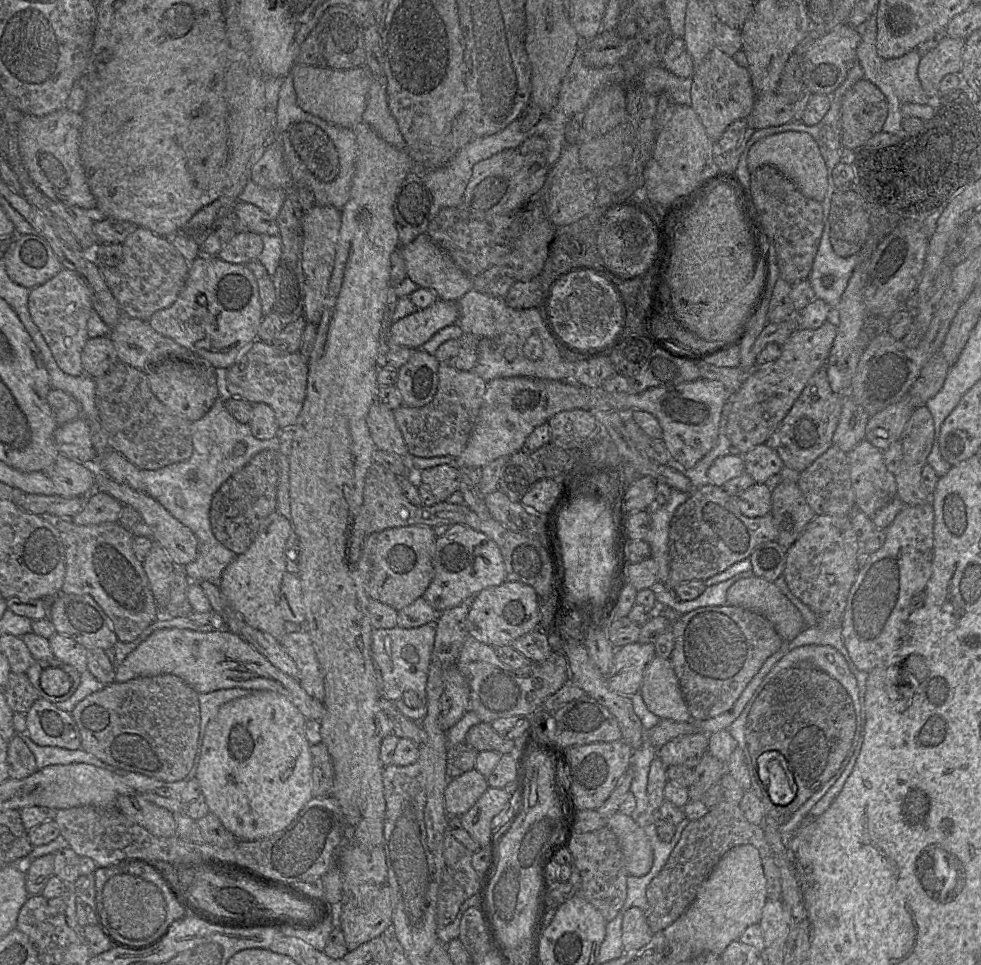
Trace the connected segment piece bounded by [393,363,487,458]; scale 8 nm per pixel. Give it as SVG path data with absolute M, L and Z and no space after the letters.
M445 363L438 368L438 386L433 400L423 407L401 405L393 410L407 451L418 457L459 457L465 449L478 415L487 382L476 373L460 371Z

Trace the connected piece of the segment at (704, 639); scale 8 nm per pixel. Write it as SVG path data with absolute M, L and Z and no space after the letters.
M742 607L697 608L672 624L674 648L670 661L693 721L704 721L730 710L768 657L784 641L763 615Z

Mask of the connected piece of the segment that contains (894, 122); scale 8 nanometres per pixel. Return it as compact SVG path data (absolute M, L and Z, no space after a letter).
M872 14L856 29L860 35L860 43L857 48L857 61L863 69L864 78L875 84L887 100L888 114L882 131L903 135L901 106L904 103L928 104L934 109L939 107L939 96L929 97L923 90L918 78L917 70L922 56L915 49L898 58L884 59L880 57L876 48L877 19L875 14Z

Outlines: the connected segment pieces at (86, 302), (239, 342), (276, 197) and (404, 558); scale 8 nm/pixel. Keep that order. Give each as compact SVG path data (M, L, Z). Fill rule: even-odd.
M62 269L50 280L30 290L28 309L58 367L68 375L81 375L81 354L89 339L87 323L92 312L92 303L88 289L80 277L71 270Z
M200 255L190 263L185 285L176 301L171 306L155 312L147 322L157 333L172 339L207 361L216 371L226 371L250 344L258 339L262 318L257 278L245 264L232 264L221 260L218 256ZM201 295L206 297L205 306L198 303Z
M249 180L239 195L238 201L253 204L271 218L277 219L285 198L285 189L264 188Z
M412 525L389 528L372 533L366 538L371 570L367 594L400 611L423 596L434 577L433 557L436 536L433 528L426 525Z

